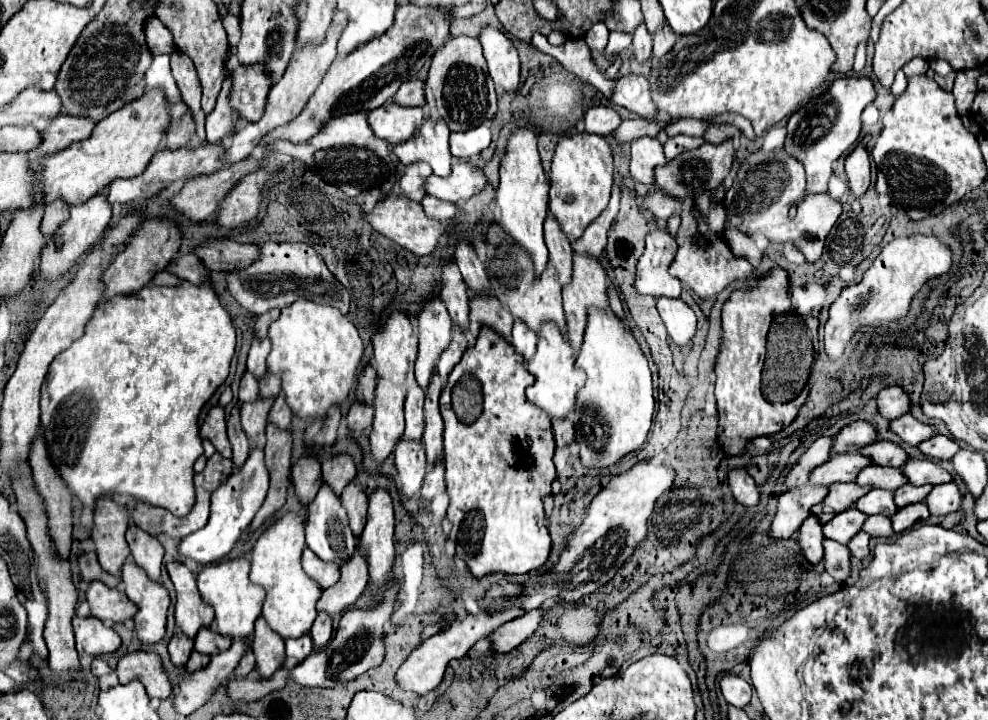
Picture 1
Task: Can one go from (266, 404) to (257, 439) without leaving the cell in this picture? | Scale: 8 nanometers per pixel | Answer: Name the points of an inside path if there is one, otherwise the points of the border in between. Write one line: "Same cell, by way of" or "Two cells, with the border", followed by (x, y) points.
Same cell, by way of (253, 437)

